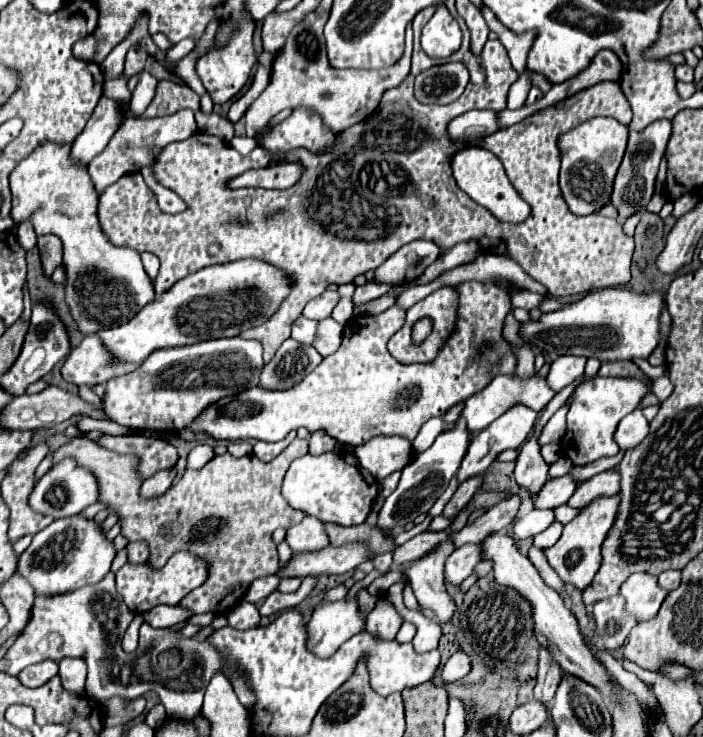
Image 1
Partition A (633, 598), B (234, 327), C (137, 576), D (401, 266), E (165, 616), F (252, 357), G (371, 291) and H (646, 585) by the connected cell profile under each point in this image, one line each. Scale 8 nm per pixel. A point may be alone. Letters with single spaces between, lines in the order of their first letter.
A H
B
C
D
E
F
G

